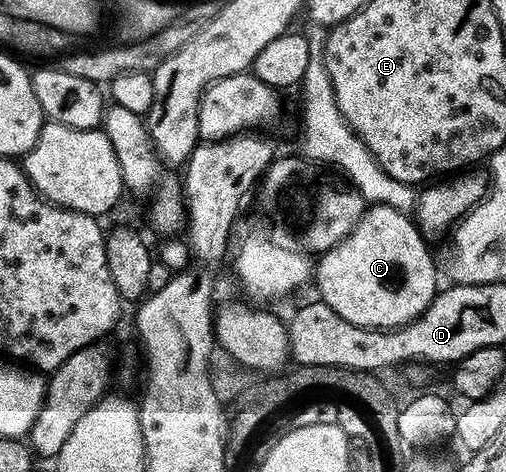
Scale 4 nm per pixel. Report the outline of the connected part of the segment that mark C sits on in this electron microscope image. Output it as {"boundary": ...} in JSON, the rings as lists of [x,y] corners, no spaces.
{"boundary":[[[387,204],[368,207],[351,235],[318,257],[319,262],[317,260],[313,268],[313,284],[319,287],[318,299],[337,310],[345,322],[353,322],[362,328],[390,330],[408,324],[427,309],[437,291],[435,260],[423,239],[424,233],[406,211],[393,209]]]}

